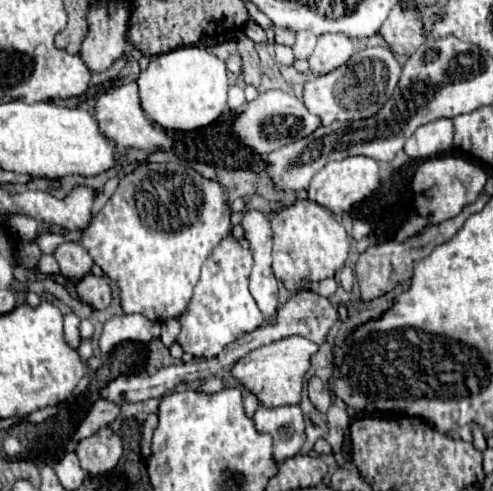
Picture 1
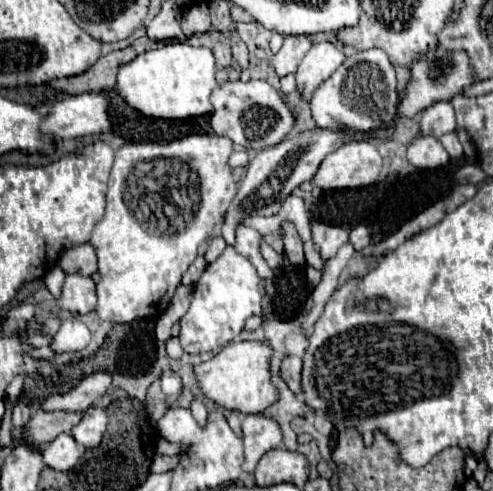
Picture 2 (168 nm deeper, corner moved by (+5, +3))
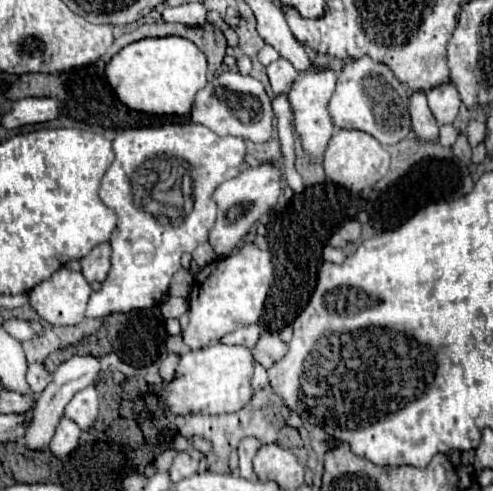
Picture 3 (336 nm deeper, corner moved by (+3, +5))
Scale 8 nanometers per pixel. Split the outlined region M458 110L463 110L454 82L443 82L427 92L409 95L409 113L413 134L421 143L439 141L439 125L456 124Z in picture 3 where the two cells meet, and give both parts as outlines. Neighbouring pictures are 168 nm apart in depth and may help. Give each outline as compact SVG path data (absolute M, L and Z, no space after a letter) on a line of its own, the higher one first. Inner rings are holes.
M443 82L426 92L427 104L439 125L456 124L458 110L463 110L458 89L454 82Z
M425 91L410 92L409 113L413 134L421 143L439 141L439 124L427 104Z

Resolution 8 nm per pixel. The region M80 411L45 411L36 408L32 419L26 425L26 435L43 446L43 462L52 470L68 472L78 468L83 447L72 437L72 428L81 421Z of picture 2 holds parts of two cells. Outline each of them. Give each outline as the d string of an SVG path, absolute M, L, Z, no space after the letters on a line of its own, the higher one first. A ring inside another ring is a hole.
M36 408L32 419L26 425L26 435L35 445L45 446L62 433L72 433L72 428L81 421L80 411L45 411Z
M62 433L43 446L43 462L47 468L68 472L78 468L83 451L83 447L76 443L71 433Z

